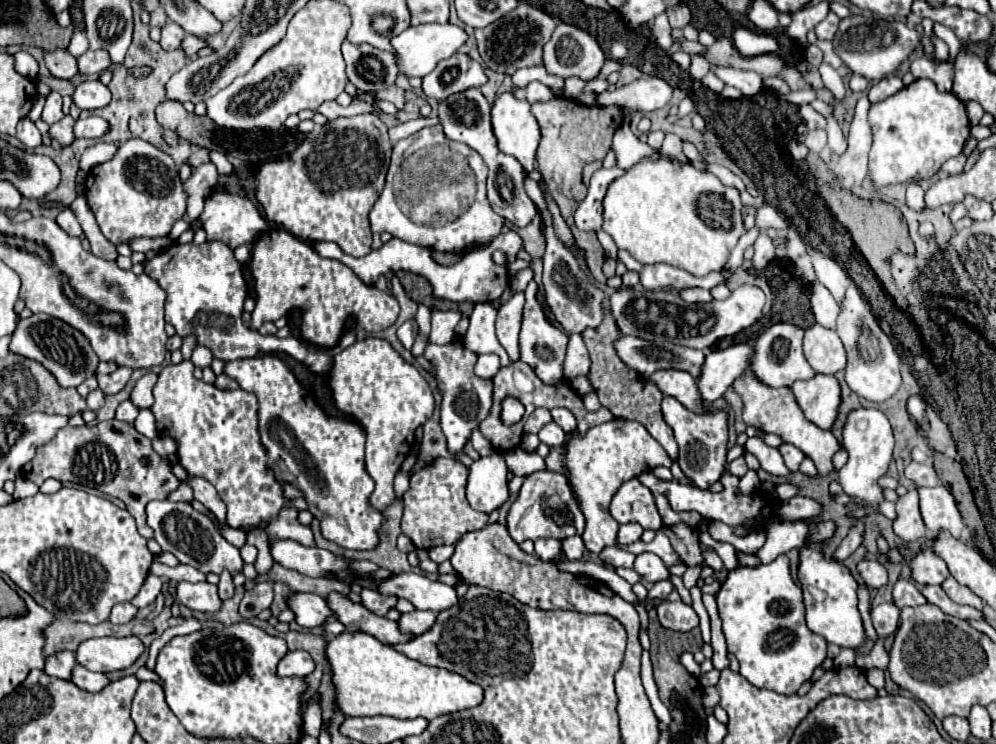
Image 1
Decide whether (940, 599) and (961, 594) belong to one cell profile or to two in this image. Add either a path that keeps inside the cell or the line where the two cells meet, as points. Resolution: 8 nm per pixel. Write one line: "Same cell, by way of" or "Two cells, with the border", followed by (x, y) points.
Two cells, with the border (941, 585), (941, 587), (946, 591), (946, 594), (954, 602), (957, 602), (958, 604), (968, 605), (972, 608), (975, 608), (976, 610), (982, 611)

